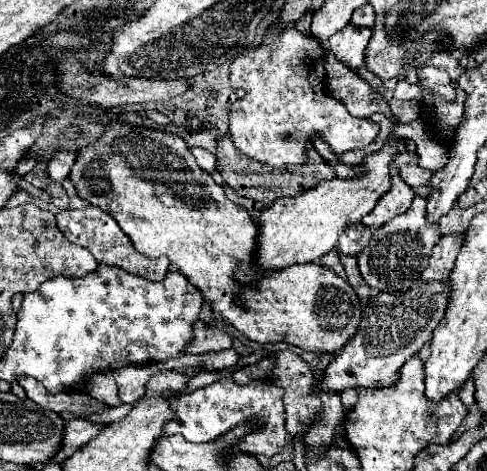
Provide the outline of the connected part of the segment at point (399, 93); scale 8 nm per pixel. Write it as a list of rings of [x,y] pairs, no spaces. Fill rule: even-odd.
[[[398,80],[396,90],[394,90],[394,98],[398,98],[398,100],[416,100],[416,102],[420,102],[420,104],[422,104],[422,100],[424,100],[420,86],[408,84],[406,80]]]

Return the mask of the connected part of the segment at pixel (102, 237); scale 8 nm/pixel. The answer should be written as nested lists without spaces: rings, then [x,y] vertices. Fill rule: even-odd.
[[[94,206],[80,208],[80,210],[62,210],[62,212],[56,214],[56,222],[58,222],[58,228],[62,230],[62,234],[70,242],[88,248],[98,264],[122,268],[122,270],[126,270],[126,272],[130,272],[134,276],[140,276],[144,280],[150,280],[150,282],[160,282],[160,280],[166,278],[168,264],[170,264],[168,258],[164,258],[164,256],[146,258],[140,252],[136,252],[136,248],[132,246],[130,238],[120,230],[116,220],[110,214],[106,214],[104,210],[94,208]]]

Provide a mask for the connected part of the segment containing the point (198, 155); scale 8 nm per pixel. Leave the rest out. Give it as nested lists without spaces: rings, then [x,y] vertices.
[[[196,146],[196,148],[192,148],[192,154],[194,154],[194,158],[196,158],[196,162],[198,162],[198,166],[200,166],[202,170],[214,174],[216,158],[214,158],[212,152],[208,152],[206,148],[198,148],[198,146]]]

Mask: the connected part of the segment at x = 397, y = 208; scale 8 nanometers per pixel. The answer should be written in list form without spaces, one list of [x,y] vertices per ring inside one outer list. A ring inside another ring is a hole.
[[[390,162],[390,180],[392,180],[392,188],[386,194],[382,194],[374,210],[362,218],[362,224],[370,228],[380,228],[384,222],[392,220],[394,216],[410,208],[414,200],[414,190],[400,178],[394,162]]]

